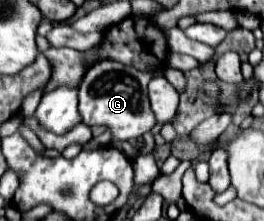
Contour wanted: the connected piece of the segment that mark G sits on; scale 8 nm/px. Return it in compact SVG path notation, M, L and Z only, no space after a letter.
M115 61L95 63L79 85L79 113L83 115L85 125L107 127L111 131L111 141L115 143L125 143L149 133L157 125L157 119L149 105L147 83L157 75L163 75L163 69L145 73Z

